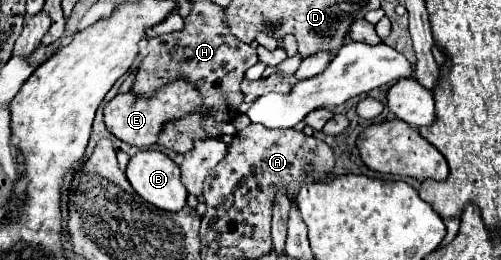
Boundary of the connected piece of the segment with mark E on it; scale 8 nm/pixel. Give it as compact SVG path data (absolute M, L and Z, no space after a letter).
M174 81L168 83L166 87L160 87L156 95L152 97L144 97L144 95L136 95L132 91L116 95L114 99L110 99L104 107L104 121L106 127L112 135L116 135L120 141L134 145L134 147L150 147L154 143L158 143L158 135L162 133L166 123L172 123L176 119L182 119L184 115L190 113L200 113L202 115L202 129L210 135L210 137L222 137L222 135L236 135L236 129L232 123L216 123L210 115L208 109L204 109L202 105L202 95L196 87L192 87L192 83L188 81Z

